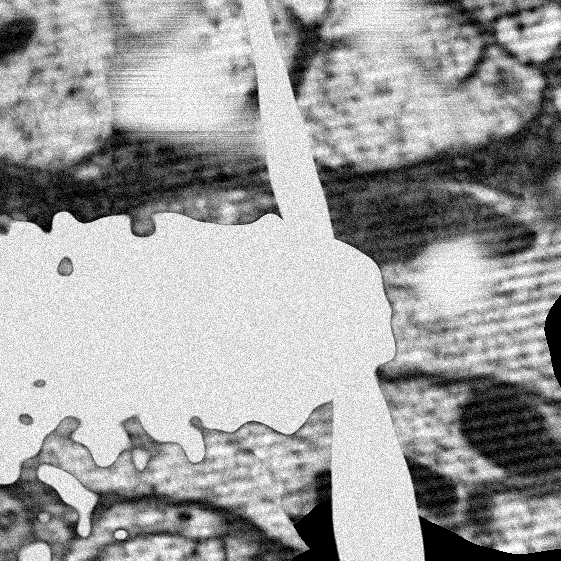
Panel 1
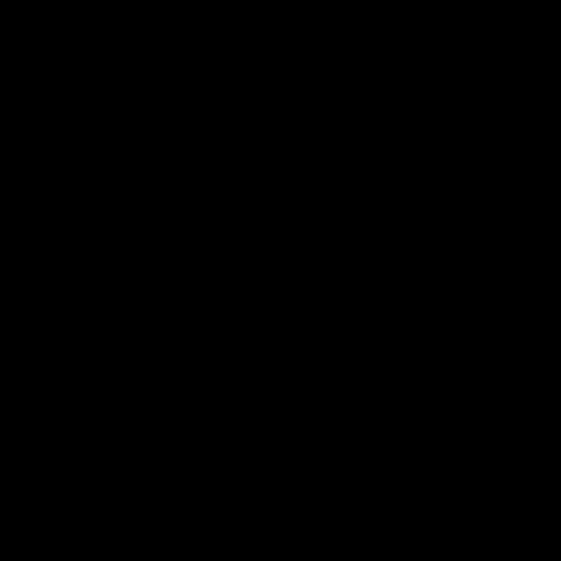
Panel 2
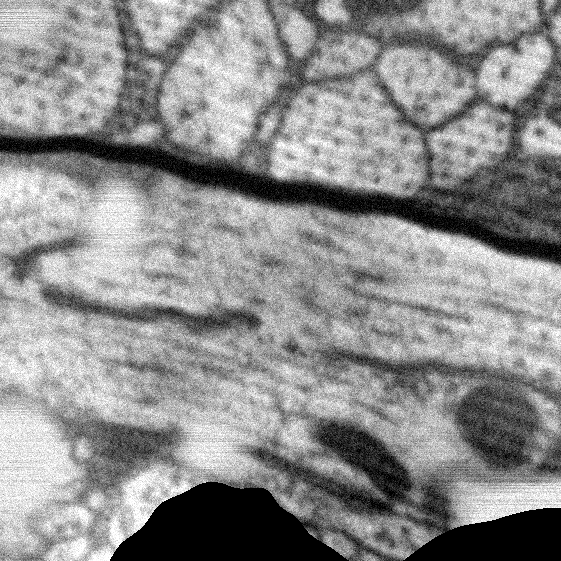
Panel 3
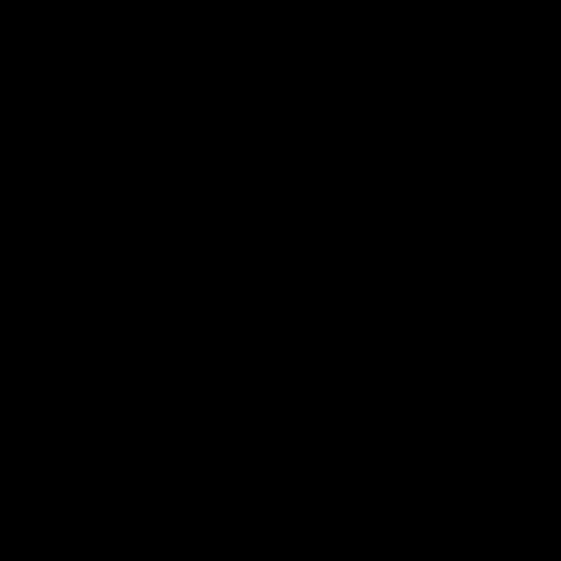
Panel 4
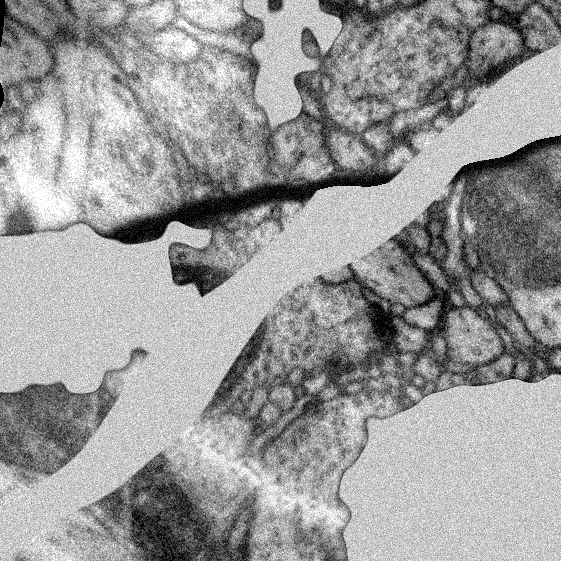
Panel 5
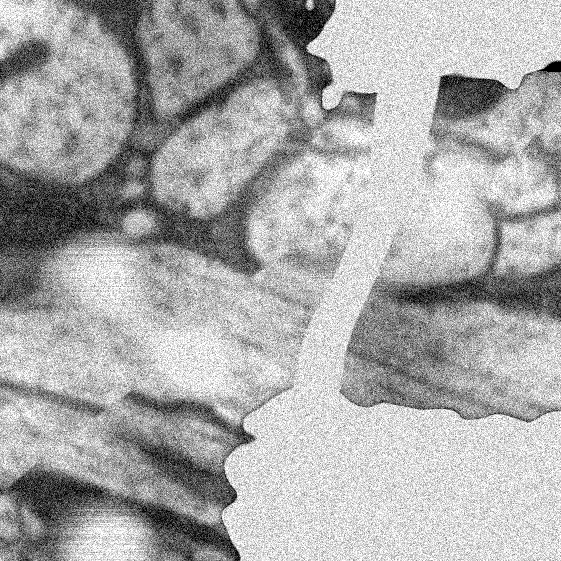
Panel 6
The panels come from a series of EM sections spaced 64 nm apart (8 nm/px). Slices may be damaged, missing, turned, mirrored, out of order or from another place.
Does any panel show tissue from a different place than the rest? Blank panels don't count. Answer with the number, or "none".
5

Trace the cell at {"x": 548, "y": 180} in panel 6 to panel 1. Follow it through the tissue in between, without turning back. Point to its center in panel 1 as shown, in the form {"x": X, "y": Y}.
{"x": 439, "y": 38}

